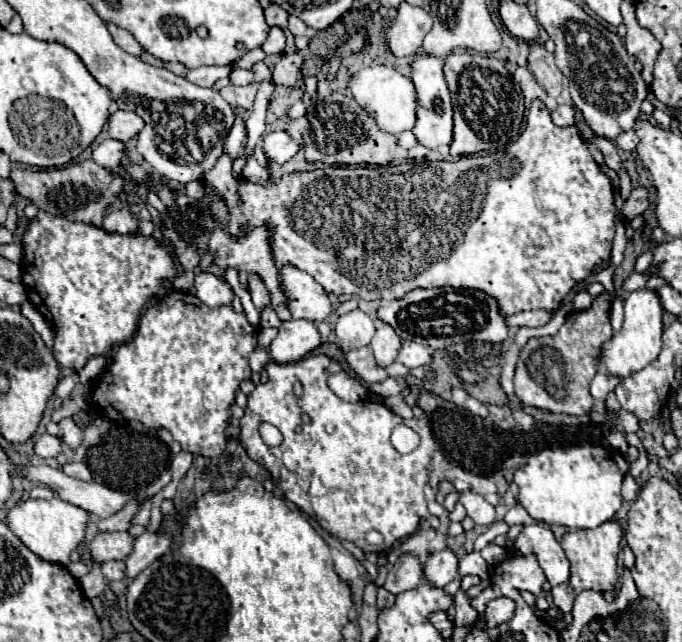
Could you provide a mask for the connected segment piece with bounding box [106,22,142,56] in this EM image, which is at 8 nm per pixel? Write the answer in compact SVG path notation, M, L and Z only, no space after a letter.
M106 22L106 26L108 26L108 32L112 34L114 42L116 42L120 48L124 48L128 54L140 56L142 46L140 46L140 44L134 40L134 36L132 36L128 30L124 30L124 28L120 28L120 26L112 24L112 22Z

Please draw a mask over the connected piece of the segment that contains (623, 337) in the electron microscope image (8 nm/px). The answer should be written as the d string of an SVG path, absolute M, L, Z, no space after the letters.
M636 290L624 300L624 324L620 332L614 332L610 340L606 340L600 346L598 362L606 368L608 376L626 378L638 370L642 370L646 364L650 364L662 348L662 306L658 300L658 294L654 290Z

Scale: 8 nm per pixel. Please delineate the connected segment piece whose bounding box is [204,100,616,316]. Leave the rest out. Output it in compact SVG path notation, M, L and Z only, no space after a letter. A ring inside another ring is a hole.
M532 102L530 112L528 112L528 122L526 130L522 136L506 148L504 156L500 160L490 156L462 156L456 162L406 162L398 166L384 166L384 168L366 168L366 166L324 166L314 172L296 172L296 174L286 174L282 180L272 182L270 186L258 186L250 184L246 180L238 182L232 178L232 158L222 154L222 158L216 162L216 166L204 174L204 180L216 188L216 192L222 196L222 200L230 206L230 234L236 240L240 236L240 222L246 220L250 230L256 226L272 224L274 234L272 234L272 254L276 258L276 266L280 268L282 264L294 264L300 270L308 272L318 284L324 286L326 292L332 292L336 296L340 294L356 294L364 300L394 300L402 298L408 290L414 288L476 288L482 290L490 296L494 296L500 302L500 310L506 316L512 316L522 310L532 310L532 308L544 308L548 312L558 310L560 302L564 296L580 282L584 282L596 264L604 262L610 258L612 250L612 238L614 238L614 216L616 216L616 204L614 204L614 190L608 180L594 162L588 146L582 142L576 126L572 128L558 128L550 120L550 112L542 102Z

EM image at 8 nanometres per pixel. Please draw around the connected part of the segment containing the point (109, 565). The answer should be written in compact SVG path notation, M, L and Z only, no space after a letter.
M104 562L102 574L108 580L122 580L124 578L124 562Z

